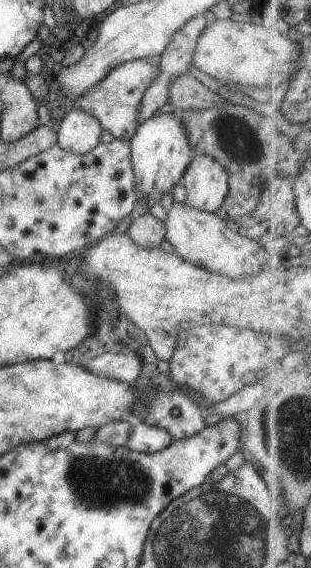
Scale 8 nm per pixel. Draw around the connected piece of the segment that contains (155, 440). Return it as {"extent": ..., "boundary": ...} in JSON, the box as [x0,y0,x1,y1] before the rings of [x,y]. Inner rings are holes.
{"extent":[122,422,172,454],"boundary":[[[142,422],[130,428],[128,439],[122,447],[143,454],[154,453],[170,445],[172,440],[164,428]]]}

